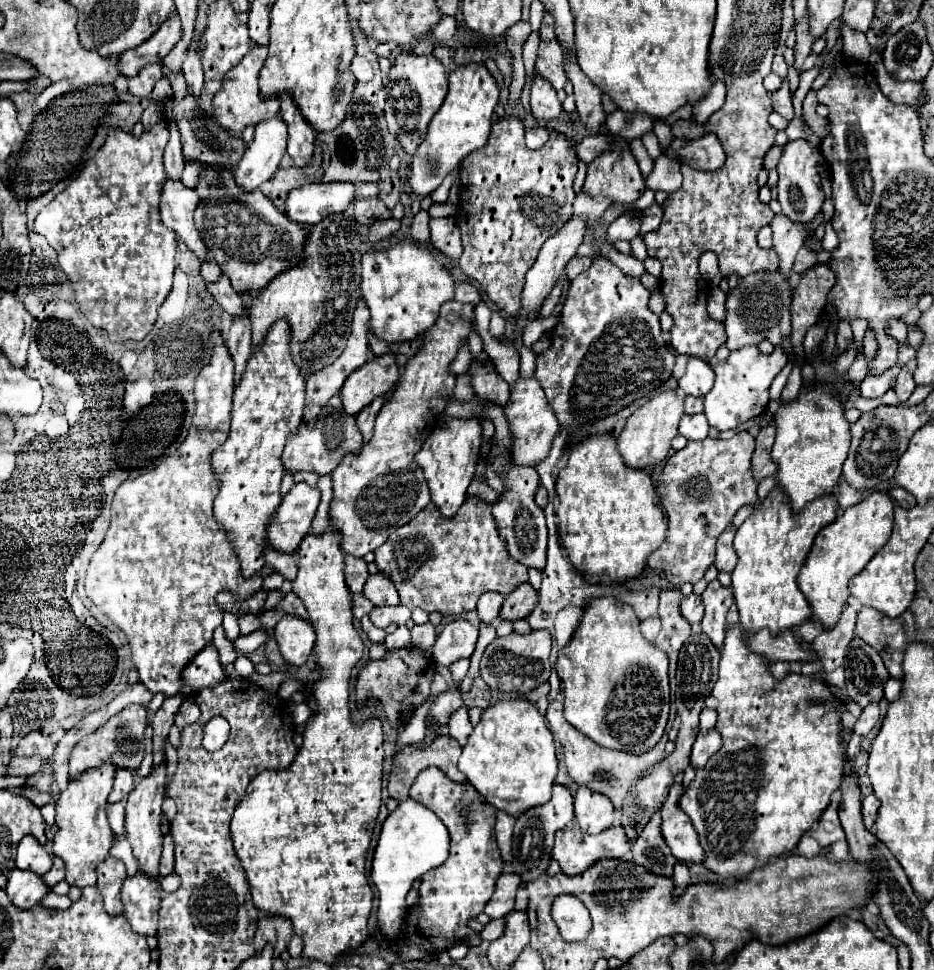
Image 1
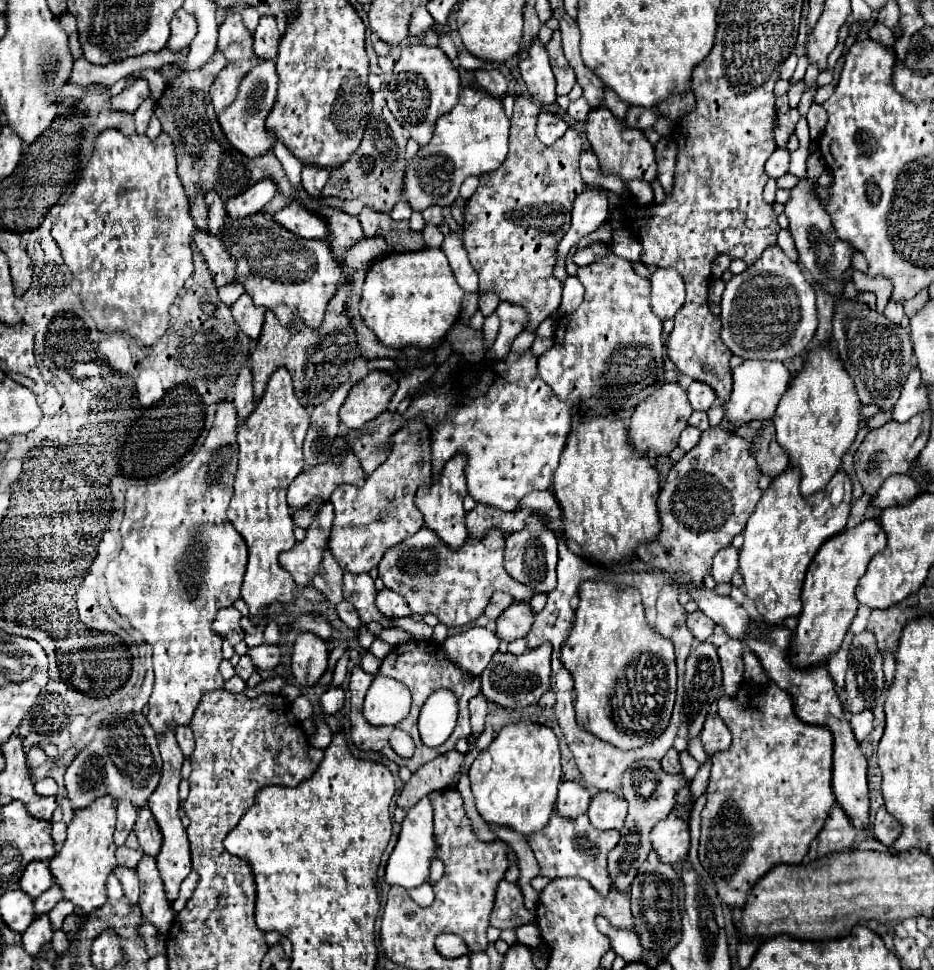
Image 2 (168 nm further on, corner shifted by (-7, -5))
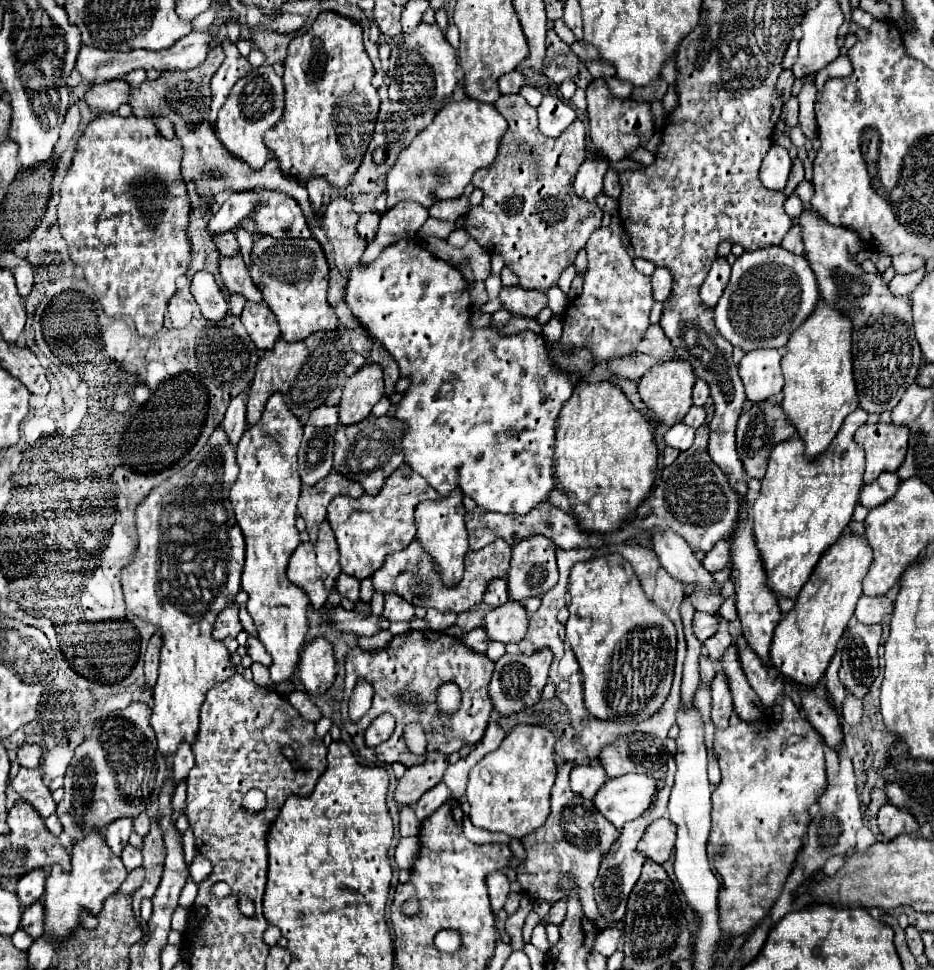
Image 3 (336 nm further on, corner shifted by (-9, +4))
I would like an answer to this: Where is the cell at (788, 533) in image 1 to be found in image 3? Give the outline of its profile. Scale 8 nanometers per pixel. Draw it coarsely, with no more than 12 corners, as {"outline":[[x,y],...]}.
{"outline":[[849,414],[815,462],[771,452],[751,516],[767,586],[797,598],[851,522],[865,472]]}

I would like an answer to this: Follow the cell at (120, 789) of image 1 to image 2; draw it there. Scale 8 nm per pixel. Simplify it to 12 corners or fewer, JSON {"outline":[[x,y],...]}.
{"outline":[[117,803],[115,845],[121,847],[133,831],[137,809]]}

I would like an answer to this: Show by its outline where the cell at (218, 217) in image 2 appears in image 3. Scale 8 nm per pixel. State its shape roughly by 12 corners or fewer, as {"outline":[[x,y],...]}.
{"outline":[[238,227],[236,238],[243,260],[249,267],[253,237]]}

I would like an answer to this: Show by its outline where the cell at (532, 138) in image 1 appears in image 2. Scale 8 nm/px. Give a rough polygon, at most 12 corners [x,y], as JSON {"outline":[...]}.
{"outline":[[549,109],[537,121],[537,137],[553,145],[569,123]]}

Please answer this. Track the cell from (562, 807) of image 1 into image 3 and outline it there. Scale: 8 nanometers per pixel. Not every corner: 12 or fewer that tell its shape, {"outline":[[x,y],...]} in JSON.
{"outline":[[583,764],[571,770],[571,788],[593,800],[605,784],[605,770]]}

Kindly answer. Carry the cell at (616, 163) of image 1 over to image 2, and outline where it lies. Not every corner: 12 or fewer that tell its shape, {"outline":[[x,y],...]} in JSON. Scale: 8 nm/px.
{"outline":[[605,105],[587,139],[601,171],[625,183],[657,177],[653,145]]}

